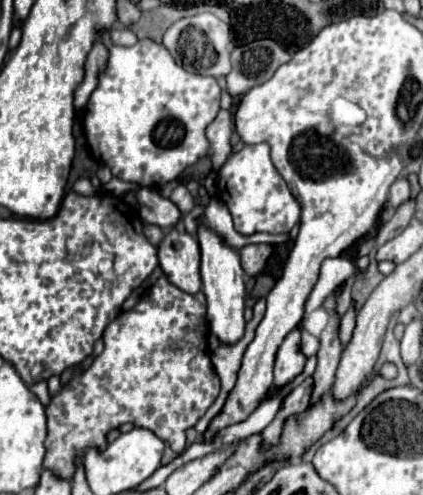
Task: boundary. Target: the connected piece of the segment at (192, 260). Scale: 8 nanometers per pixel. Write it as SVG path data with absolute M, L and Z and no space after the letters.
M169 229L159 243L159 265L167 279L185 293L201 289L199 241L187 231Z

